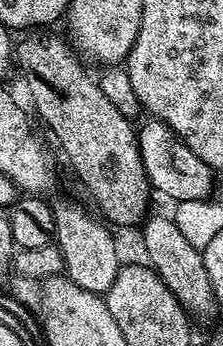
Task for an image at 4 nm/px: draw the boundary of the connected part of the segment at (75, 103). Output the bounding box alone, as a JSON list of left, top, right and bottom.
[16,34,152,228]

